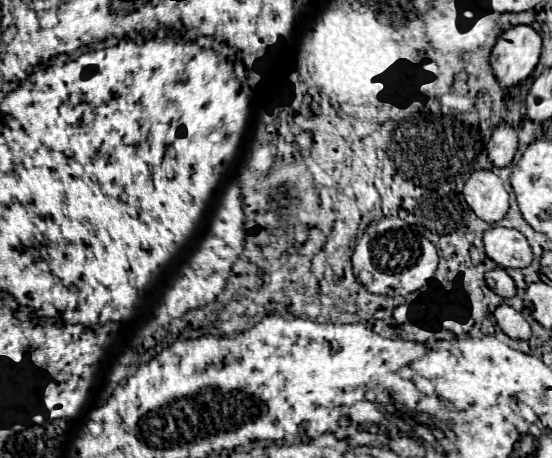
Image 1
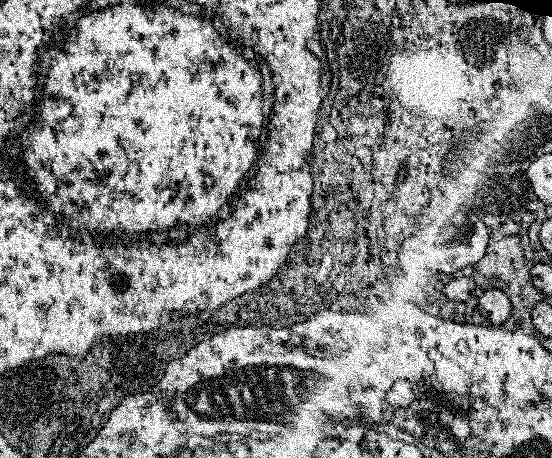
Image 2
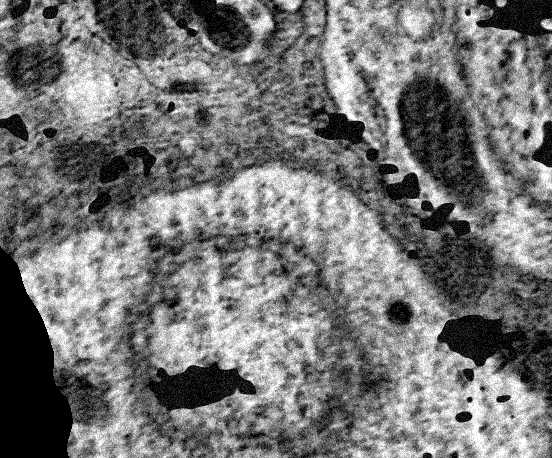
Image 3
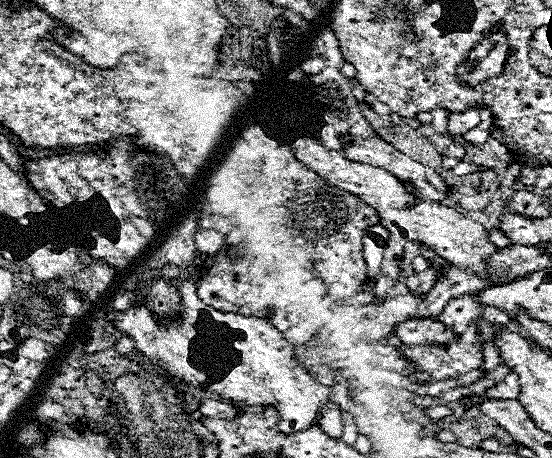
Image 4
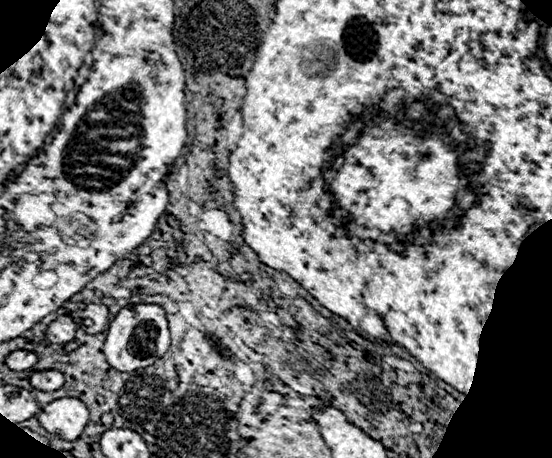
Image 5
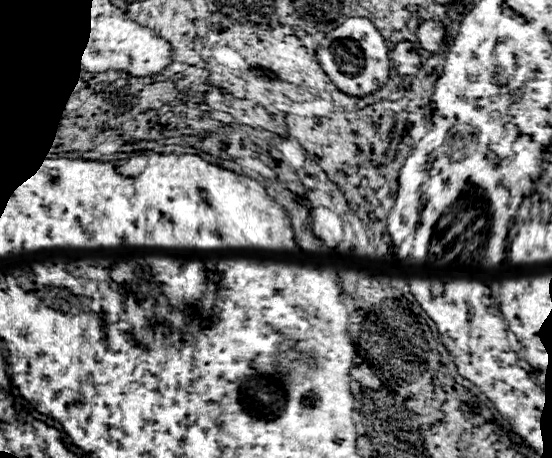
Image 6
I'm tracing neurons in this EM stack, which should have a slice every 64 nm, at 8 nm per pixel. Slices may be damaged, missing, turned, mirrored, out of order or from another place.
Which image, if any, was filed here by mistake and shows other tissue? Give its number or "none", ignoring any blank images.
4

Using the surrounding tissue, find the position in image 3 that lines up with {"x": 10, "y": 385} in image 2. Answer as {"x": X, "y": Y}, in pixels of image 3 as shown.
{"x": 545, "y": 378}

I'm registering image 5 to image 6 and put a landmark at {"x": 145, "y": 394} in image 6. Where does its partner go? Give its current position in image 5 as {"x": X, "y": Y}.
{"x": 460, "y": 90}

